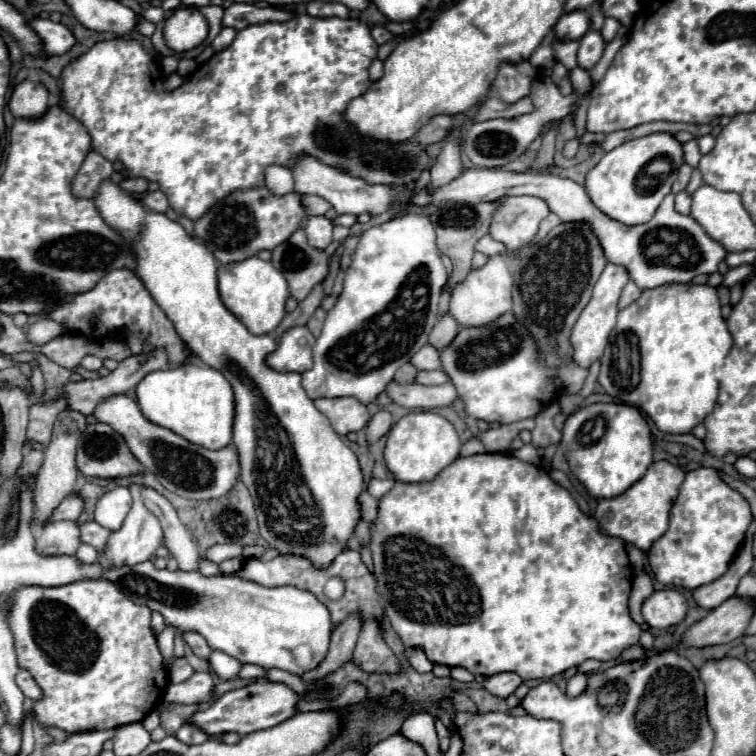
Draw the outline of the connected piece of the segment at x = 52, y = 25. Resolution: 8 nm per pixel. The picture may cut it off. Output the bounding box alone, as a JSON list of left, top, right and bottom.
[30,18,76,54]

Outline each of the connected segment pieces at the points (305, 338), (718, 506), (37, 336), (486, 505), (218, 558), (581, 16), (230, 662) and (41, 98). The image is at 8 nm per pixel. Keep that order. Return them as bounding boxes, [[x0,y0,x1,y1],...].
[[268,326,314,372],[648,468,750,590],[26,320,64,344],[372,454,642,680],[200,544,242,564],[554,10,590,40],[210,652,240,680],[8,80,50,120]]

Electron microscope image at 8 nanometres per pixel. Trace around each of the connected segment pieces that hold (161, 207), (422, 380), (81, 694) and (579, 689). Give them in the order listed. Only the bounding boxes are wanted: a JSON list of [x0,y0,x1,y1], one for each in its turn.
[[142,190,168,212],[416,370,450,386],[8,580,168,734],[566,674,586,698]]

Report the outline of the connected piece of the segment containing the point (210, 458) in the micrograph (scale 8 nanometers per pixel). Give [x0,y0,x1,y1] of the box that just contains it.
[94,394,240,500]

